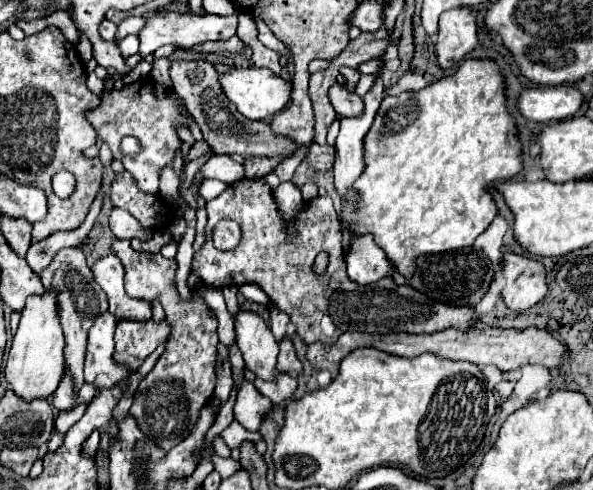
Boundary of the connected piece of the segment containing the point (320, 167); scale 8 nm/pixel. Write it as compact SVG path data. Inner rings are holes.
M310 145L310 153L306 155L306 161L320 173L326 173L334 163L334 147L332 145Z

